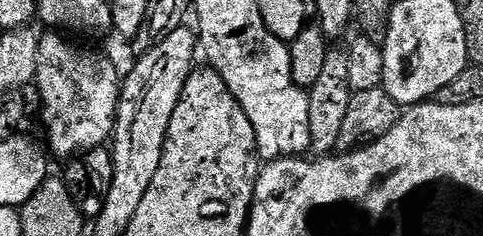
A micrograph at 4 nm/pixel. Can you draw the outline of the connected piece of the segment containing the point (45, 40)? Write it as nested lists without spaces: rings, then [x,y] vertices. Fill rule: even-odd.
[[[46,32],[39,37],[36,87],[42,97],[42,122],[50,141],[49,153],[70,158],[105,147],[111,141],[123,79],[120,74],[118,78],[112,59],[94,50],[81,50],[62,38],[65,37],[58,32]]]

